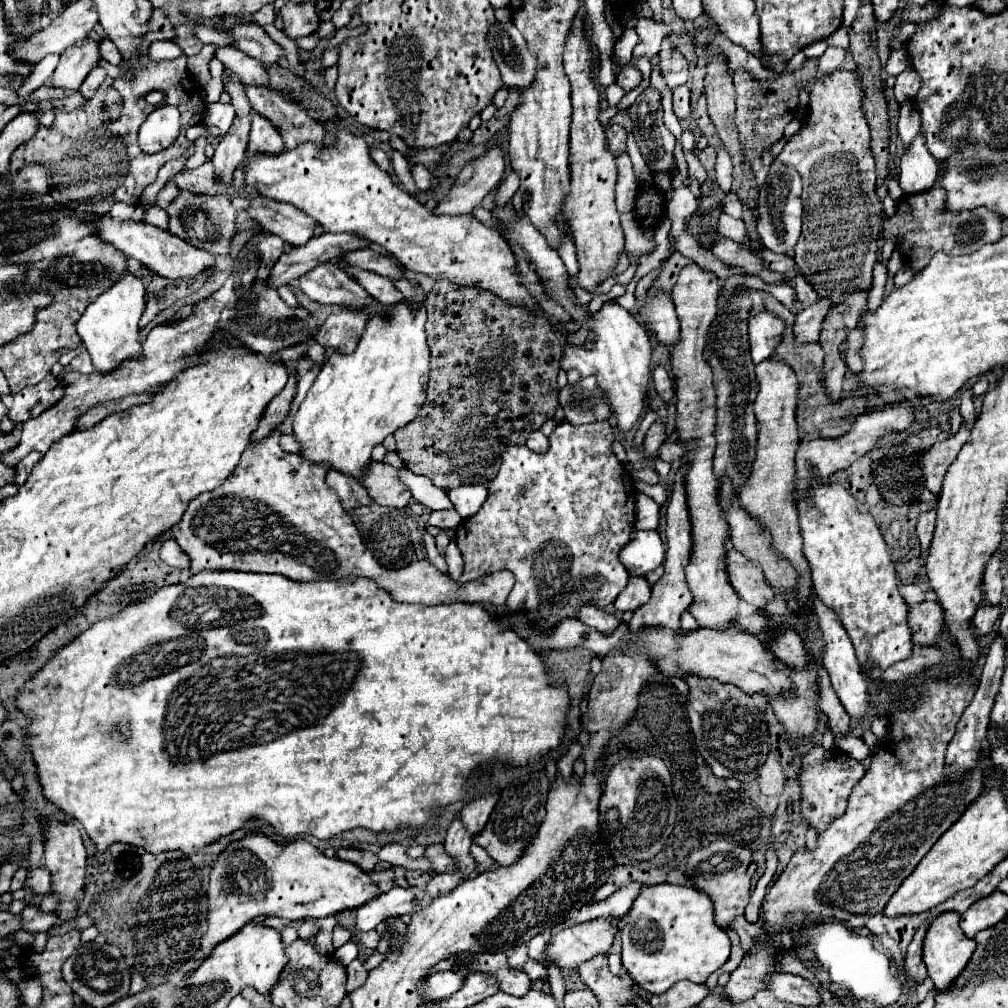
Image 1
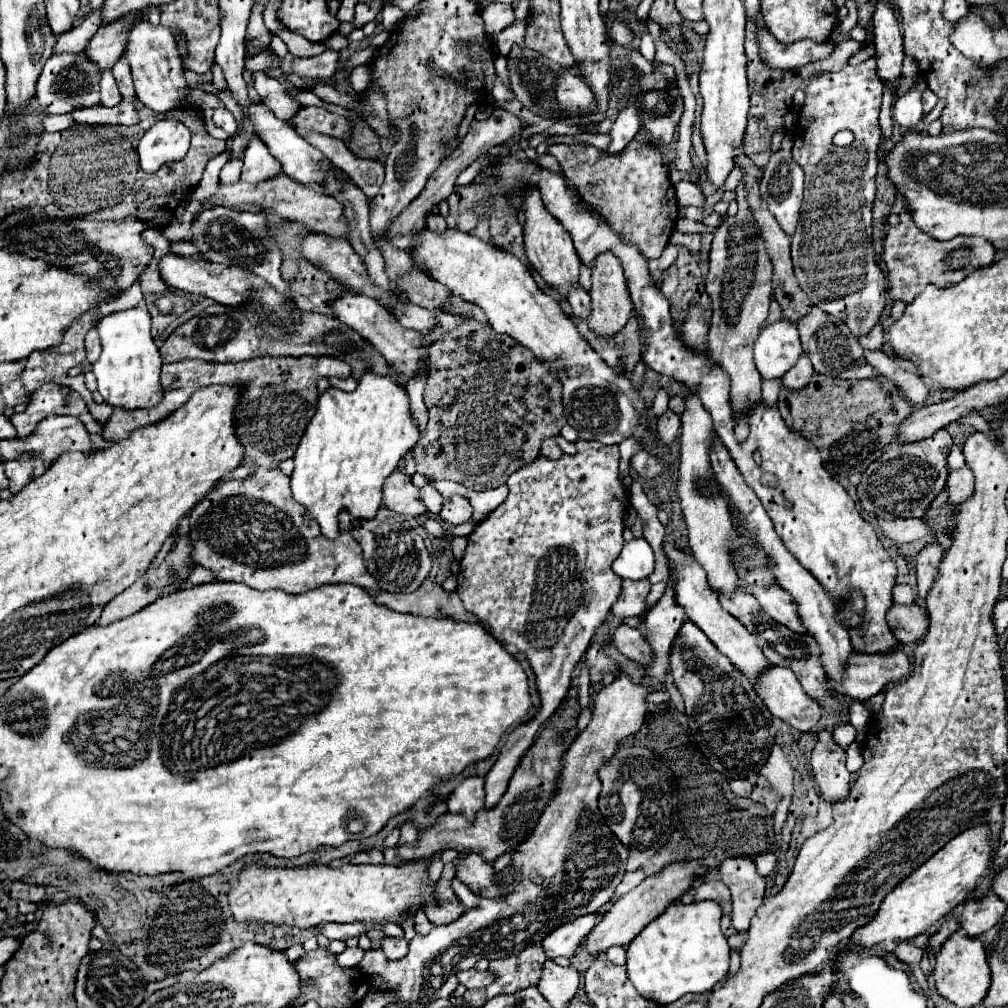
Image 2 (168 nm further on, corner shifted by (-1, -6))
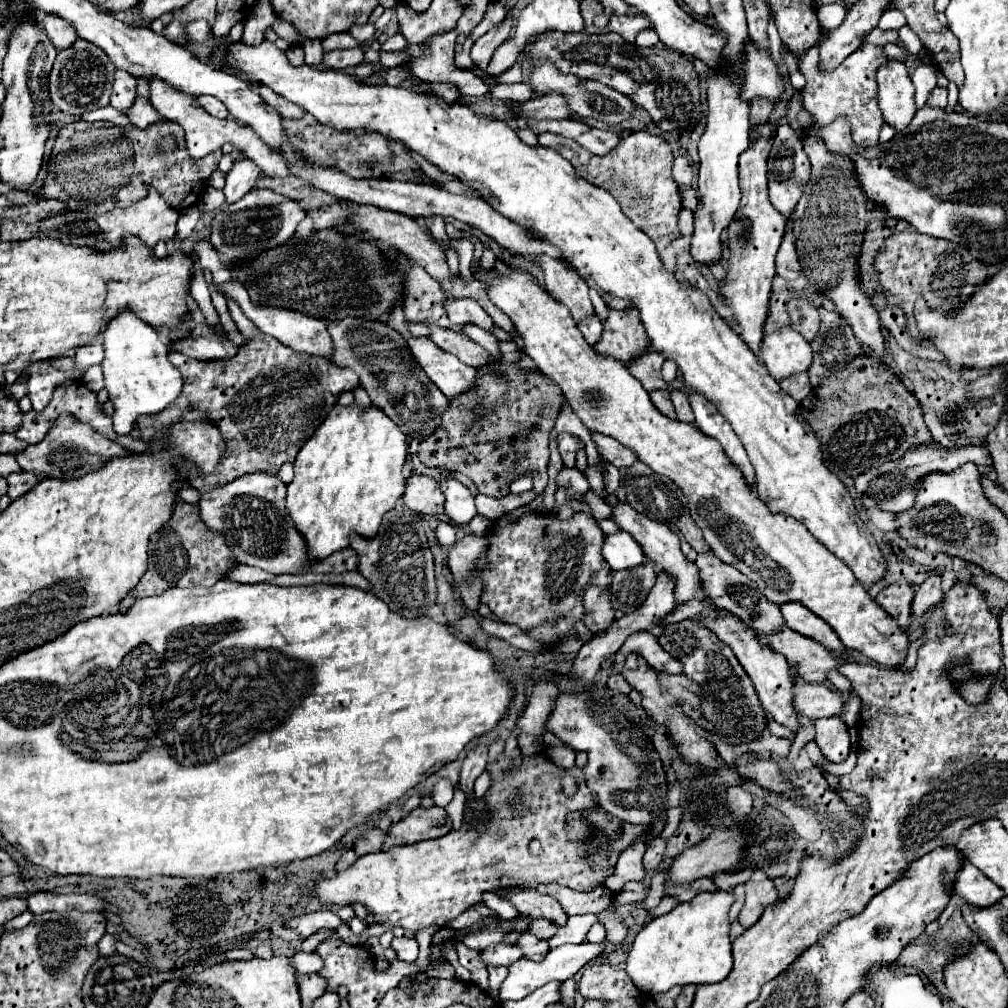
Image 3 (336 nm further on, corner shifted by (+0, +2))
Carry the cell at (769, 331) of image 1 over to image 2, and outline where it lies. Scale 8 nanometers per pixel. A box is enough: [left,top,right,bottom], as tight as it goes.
[755,319,801,379]

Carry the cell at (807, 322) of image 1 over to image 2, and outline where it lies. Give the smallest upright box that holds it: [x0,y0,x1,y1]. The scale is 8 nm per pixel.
[781,353,813,391]

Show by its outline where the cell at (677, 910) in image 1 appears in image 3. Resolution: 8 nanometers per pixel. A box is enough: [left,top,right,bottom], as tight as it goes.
[626,889,734,995]

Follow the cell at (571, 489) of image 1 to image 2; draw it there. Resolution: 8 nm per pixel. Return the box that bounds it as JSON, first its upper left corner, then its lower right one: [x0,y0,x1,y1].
[457,441,629,807]

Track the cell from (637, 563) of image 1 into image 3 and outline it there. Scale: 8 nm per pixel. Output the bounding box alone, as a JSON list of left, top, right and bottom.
[602,531,646,571]

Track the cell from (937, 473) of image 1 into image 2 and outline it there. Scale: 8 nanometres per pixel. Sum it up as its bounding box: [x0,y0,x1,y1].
[947,467,973,505]

